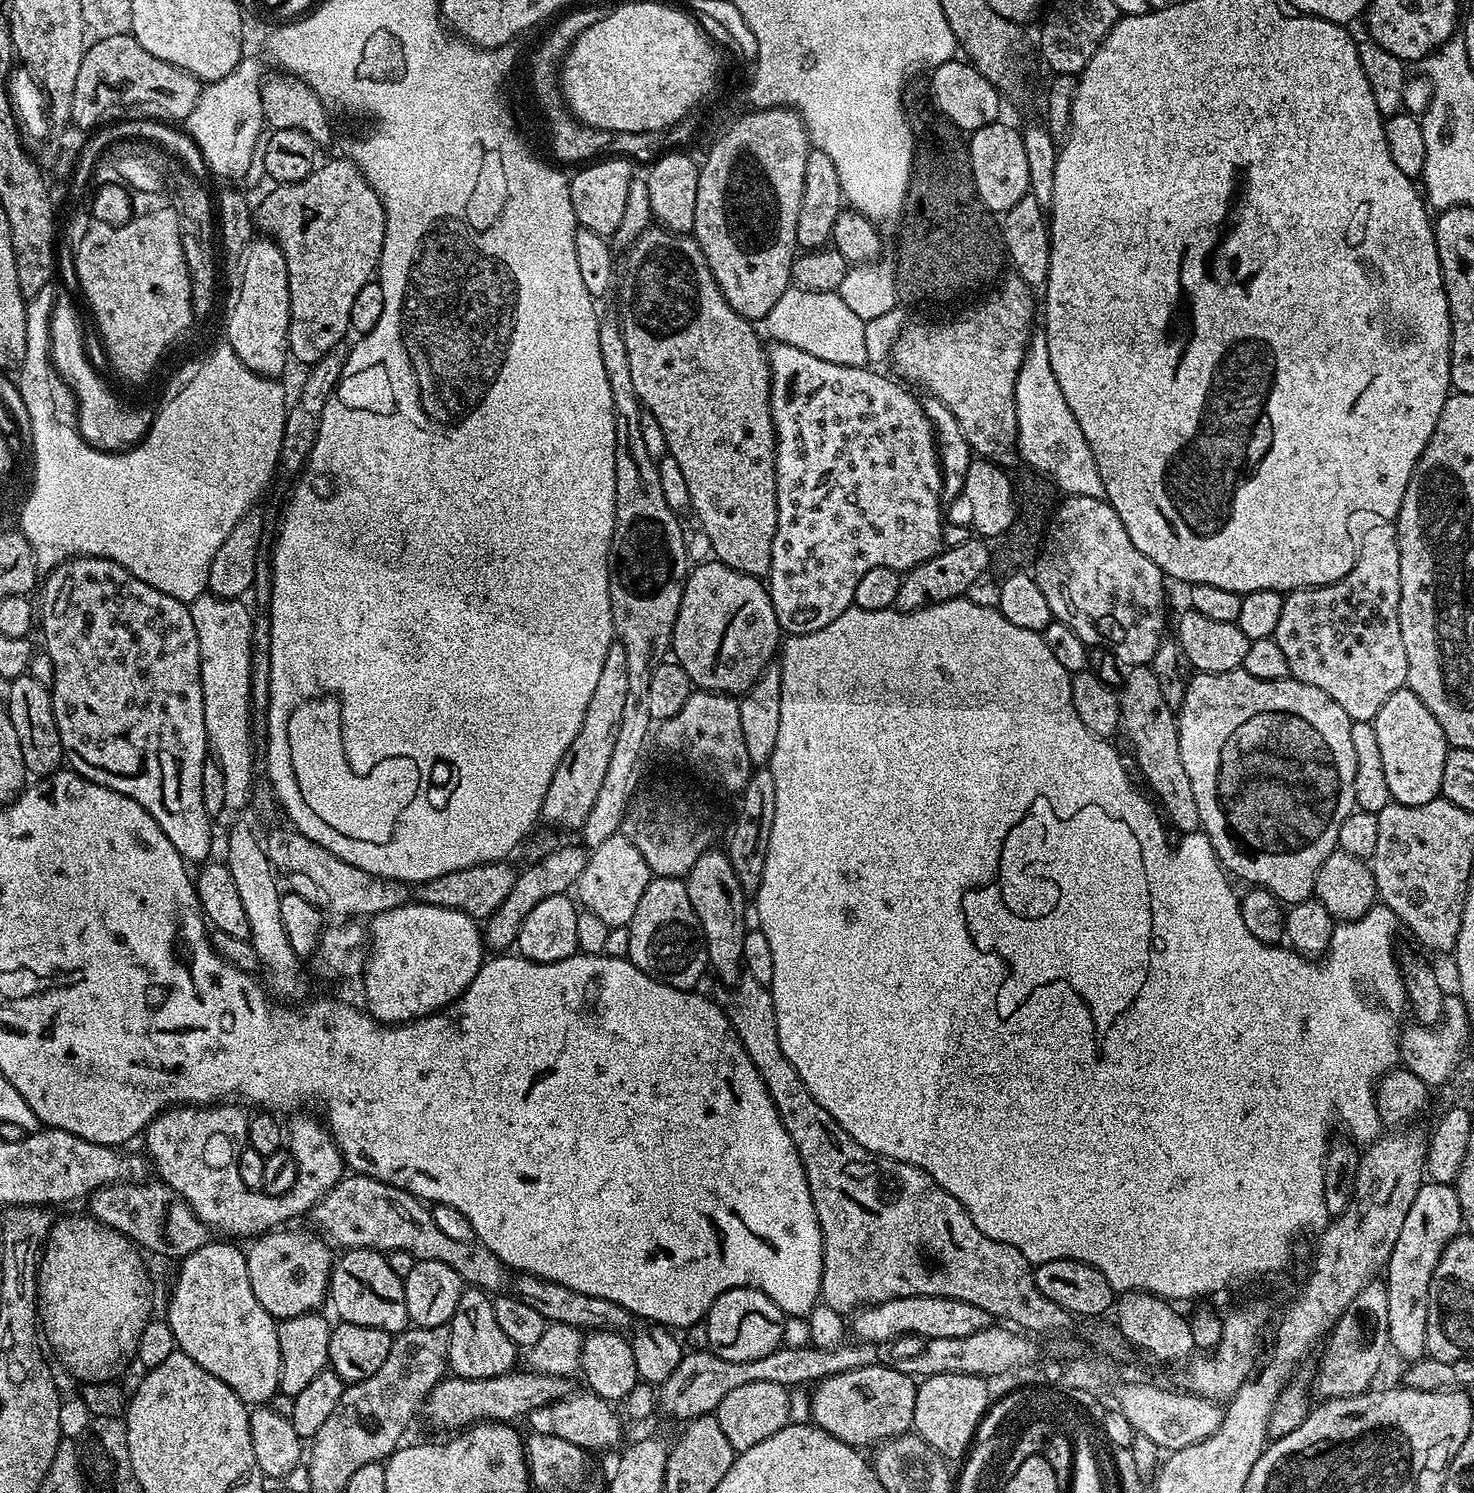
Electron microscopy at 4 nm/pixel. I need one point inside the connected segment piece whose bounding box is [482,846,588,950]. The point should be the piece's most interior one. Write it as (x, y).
(556, 871)

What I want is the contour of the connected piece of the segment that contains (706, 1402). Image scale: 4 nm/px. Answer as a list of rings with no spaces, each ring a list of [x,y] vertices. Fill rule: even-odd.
[[[864,1341],[849,1342],[836,1345],[834,1348],[816,1348],[812,1345],[806,1347],[787,1347],[781,1346],[771,1352],[765,1358],[758,1358],[754,1362],[726,1362],[726,1358],[718,1358],[710,1350],[692,1350],[689,1351],[678,1362],[677,1369],[674,1374],[670,1374],[670,1378],[666,1378],[664,1384],[658,1388],[658,1404],[668,1416],[673,1416],[679,1422],[687,1422],[698,1418],[699,1416],[707,1416],[715,1413],[718,1402],[722,1402],[722,1398],[726,1398],[726,1394],[730,1394],[730,1390],[738,1390],[738,1386],[746,1386],[746,1382],[775,1382],[787,1388],[807,1385],[819,1382],[827,1376],[834,1373],[844,1373],[850,1370],[858,1369],[863,1371],[866,1366],[876,1364],[889,1365],[894,1359],[893,1341],[886,1343],[866,1343]]]

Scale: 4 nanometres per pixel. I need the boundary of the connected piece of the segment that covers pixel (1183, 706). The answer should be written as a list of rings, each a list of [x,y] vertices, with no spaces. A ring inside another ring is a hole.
[[[1243,667],[1235,668],[1233,672],[1196,672],[1195,675],[1187,681],[1184,689],[1184,701],[1180,703],[1178,709],[1178,746],[1182,754],[1182,766],[1186,766],[1186,775],[1190,777],[1190,790],[1194,790],[1194,802],[1198,802],[1198,818],[1200,819],[1200,828],[1204,835],[1210,838],[1210,846],[1214,846],[1216,857],[1220,860],[1220,866],[1225,872],[1236,876],[1240,880],[1245,880],[1245,885],[1265,888],[1270,894],[1274,894],[1280,899],[1281,904],[1291,906],[1302,902],[1303,900],[1313,899],[1316,891],[1316,879],[1318,878],[1318,870],[1322,870],[1322,862],[1326,862],[1326,858],[1330,858],[1332,852],[1338,848],[1338,830],[1342,830],[1342,822],[1346,822],[1346,818],[1356,808],[1356,799],[1354,798],[1354,774],[1356,773],[1356,759],[1354,758],[1354,741],[1350,739],[1350,730],[1354,723],[1346,714],[1346,710],[1342,710],[1342,706],[1338,706],[1338,702],[1334,702],[1334,698],[1330,698],[1330,694],[1322,694],[1322,690],[1318,690],[1318,686],[1306,686],[1306,682],[1298,682],[1294,679],[1286,680],[1263,680],[1262,678],[1254,678],[1254,674],[1246,674]]]

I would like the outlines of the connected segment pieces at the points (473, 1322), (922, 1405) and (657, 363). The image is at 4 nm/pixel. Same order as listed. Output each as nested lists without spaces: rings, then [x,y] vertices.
[[[465,1287],[464,1293],[458,1298],[458,1310],[454,1310],[452,1323],[447,1325],[450,1330],[449,1369],[467,1380],[506,1376],[517,1367],[518,1349],[510,1338],[506,1338],[502,1326],[498,1326],[492,1302],[493,1297],[489,1293],[480,1288]]]
[[[944,1372],[923,1377],[917,1383],[912,1428],[939,1456],[955,1462],[971,1449],[976,1429],[990,1407],[989,1381],[970,1373]]]
[[[650,226],[636,239],[622,256],[622,267],[618,272],[618,291],[616,300],[620,303],[618,323],[622,330],[622,338],[626,342],[626,358],[630,361],[630,382],[634,382],[634,390],[638,394],[641,405],[658,418],[668,443],[667,455],[678,462],[682,470],[682,478],[686,478],[686,487],[690,490],[690,502],[694,516],[700,519],[704,527],[704,536],[712,547],[711,555],[721,564],[730,566],[748,576],[767,577],[770,570],[770,546],[774,542],[774,530],[778,522],[778,502],[776,501],[776,427],[772,421],[770,410],[770,390],[772,375],[768,369],[768,353],[765,341],[753,321],[738,314],[726,302],[710,266],[706,262],[706,254],[702,254],[702,246],[695,235],[682,232],[670,232],[663,226]]]

